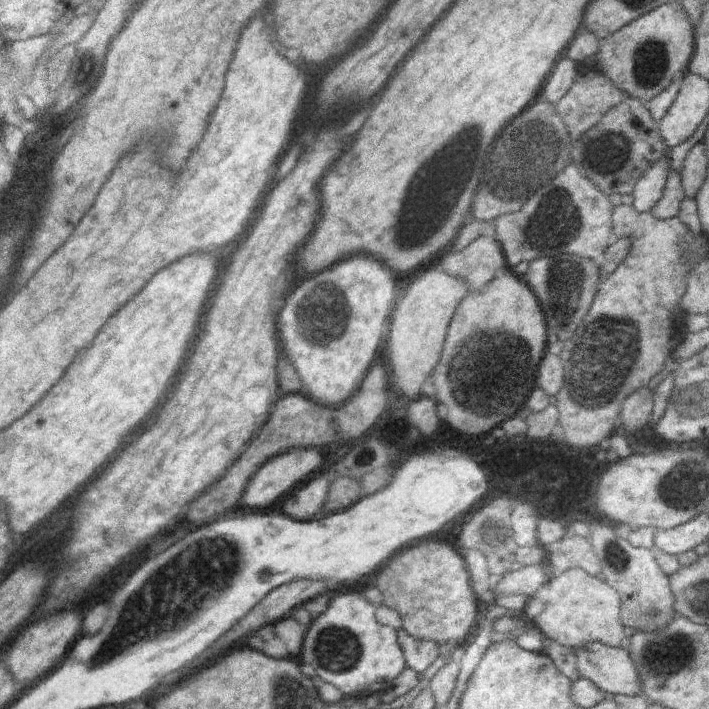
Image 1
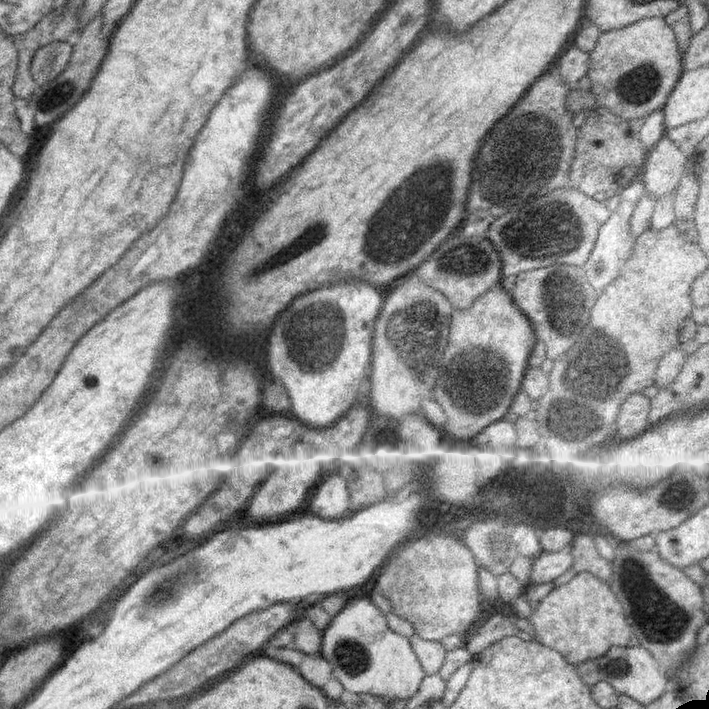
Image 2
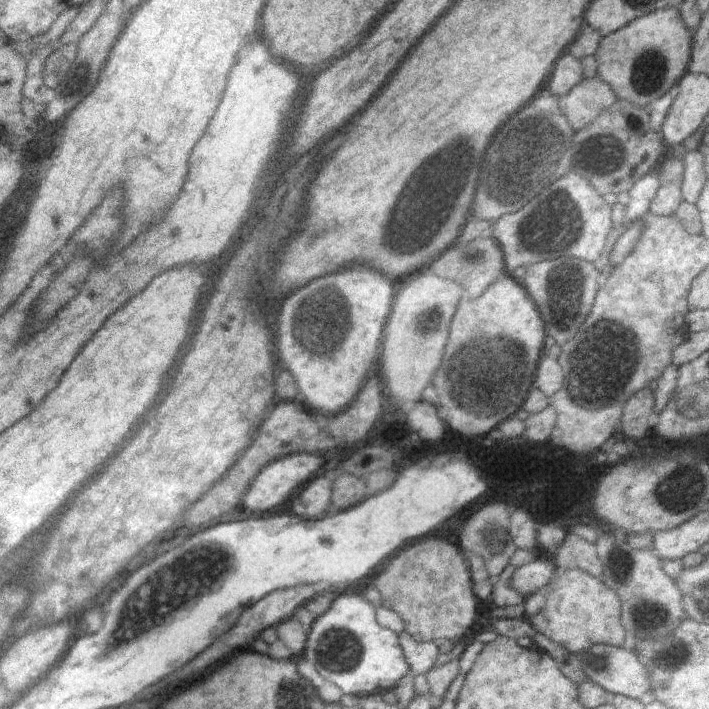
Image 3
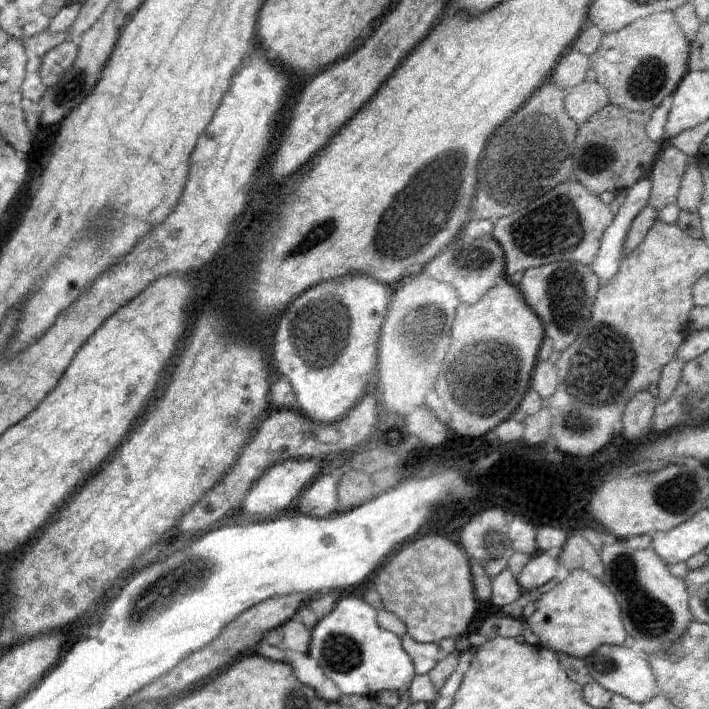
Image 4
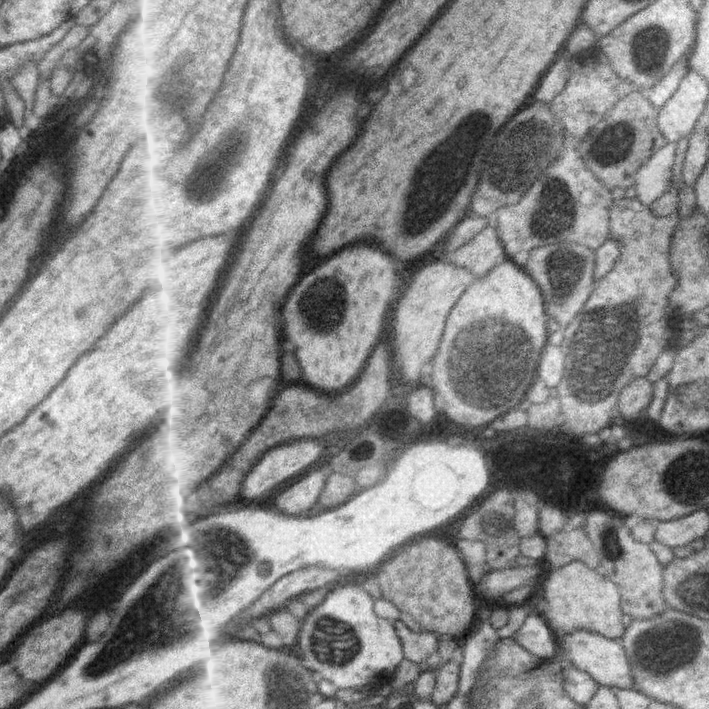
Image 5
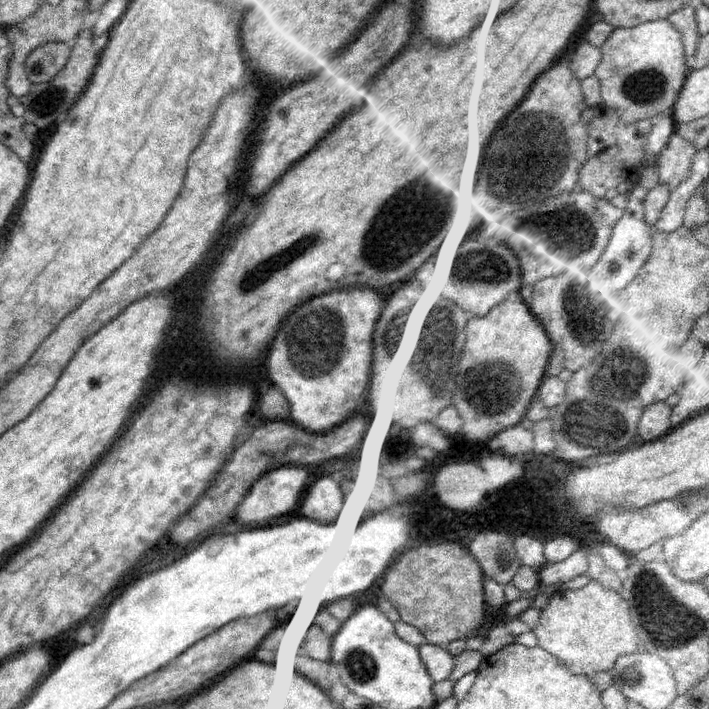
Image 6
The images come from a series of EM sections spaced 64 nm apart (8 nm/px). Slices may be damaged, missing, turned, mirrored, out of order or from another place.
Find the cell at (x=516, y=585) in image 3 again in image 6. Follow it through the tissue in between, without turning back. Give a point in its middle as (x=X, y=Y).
(x=553, y=574)

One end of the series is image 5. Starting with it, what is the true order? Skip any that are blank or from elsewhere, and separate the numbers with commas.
5, 1, 3, 4, 2, 6

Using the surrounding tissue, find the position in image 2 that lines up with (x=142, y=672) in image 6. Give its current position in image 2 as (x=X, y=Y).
(x=148, y=670)

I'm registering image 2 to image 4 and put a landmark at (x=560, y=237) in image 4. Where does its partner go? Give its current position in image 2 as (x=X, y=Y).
(x=555, y=237)

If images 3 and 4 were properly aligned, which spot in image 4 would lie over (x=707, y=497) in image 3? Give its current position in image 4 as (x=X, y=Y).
(x=707, y=497)

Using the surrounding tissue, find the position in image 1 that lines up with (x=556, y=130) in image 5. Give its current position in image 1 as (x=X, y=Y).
(x=557, y=136)

